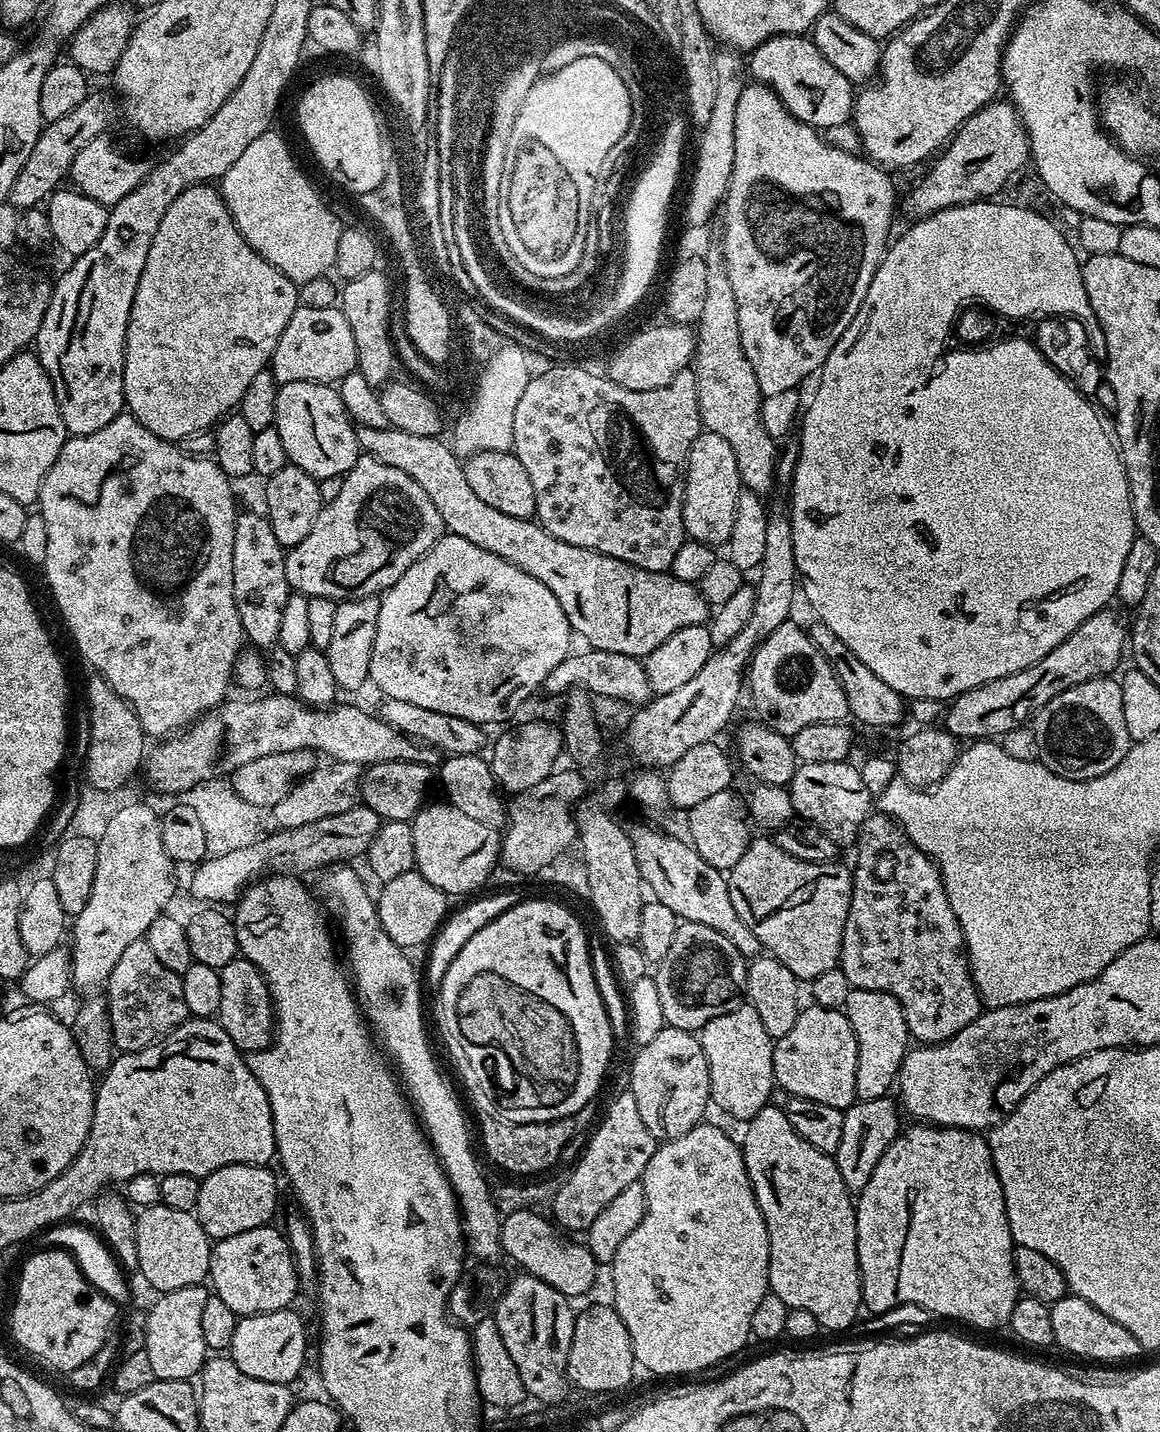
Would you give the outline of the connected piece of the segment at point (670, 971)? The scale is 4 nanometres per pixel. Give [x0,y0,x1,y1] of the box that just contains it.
[654,922,748,1034]

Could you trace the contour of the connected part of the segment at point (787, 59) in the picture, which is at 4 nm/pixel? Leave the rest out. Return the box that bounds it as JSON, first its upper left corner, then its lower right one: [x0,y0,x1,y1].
[746,35,854,130]

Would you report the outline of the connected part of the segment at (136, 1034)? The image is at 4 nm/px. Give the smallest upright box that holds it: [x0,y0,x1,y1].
[106,939,189,1053]

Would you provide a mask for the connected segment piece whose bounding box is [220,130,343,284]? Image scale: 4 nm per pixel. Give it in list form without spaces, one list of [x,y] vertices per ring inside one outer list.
[[[276,130],[263,132],[250,142],[245,153],[221,177],[220,193],[247,244],[292,281],[301,284],[321,279],[335,265],[342,222],[326,206],[313,184],[300,170],[289,146]]]

